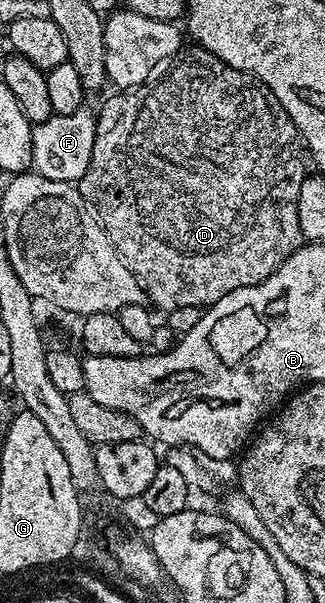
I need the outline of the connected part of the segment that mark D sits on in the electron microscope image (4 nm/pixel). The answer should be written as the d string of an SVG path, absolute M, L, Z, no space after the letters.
M197 51L194 57L184 57L176 62L178 65L162 81L154 80L148 87L118 92L118 97L113 97L106 103L105 110L97 117L97 138L91 163L81 177L79 188L81 201L92 210L98 223L104 227L125 266L144 286L146 296L151 301L153 299L161 309L200 310L214 305L219 299L223 299L223 295L231 295L231 291L239 291L239 287L263 283L298 249L302 236L296 201L307 170L301 162L303 145L295 123L287 115L287 111L283 111L279 99L275 99L266 85L241 69L231 68L213 53Z

